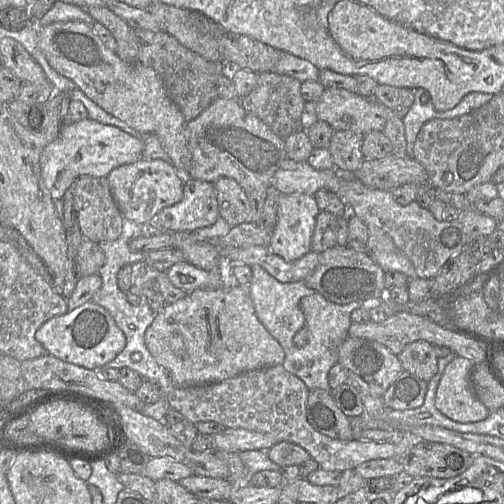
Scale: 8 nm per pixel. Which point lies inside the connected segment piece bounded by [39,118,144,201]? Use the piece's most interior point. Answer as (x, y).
(87, 147)

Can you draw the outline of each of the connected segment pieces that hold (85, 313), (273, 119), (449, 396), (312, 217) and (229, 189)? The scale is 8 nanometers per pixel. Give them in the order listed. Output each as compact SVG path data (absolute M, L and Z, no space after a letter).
M91 300L44 322L37 329L35 339L48 354L91 370L99 370L112 361L126 344L123 331L116 325L110 313Z
M272 71L259 73L256 87L240 98L239 102L246 111L257 116L283 140L302 129L301 116L306 101L301 95L301 82L292 76Z
M456 356L441 376L435 394L435 406L443 415L460 423L478 422L490 415L474 392L470 371L473 363Z
M280 194L269 249L288 262L307 254L319 212L312 195Z
M221 177L213 182L219 205L219 216L231 227L246 222L250 205L245 190L232 178Z

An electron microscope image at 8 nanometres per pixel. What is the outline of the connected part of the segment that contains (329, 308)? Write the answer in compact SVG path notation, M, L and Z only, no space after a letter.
M319 293L303 297L299 302L299 308L307 324L307 342L303 347L295 346L295 349L290 348L287 351L287 357L281 364L283 368L298 377L309 391L314 389L330 391L328 372L333 365L338 363L339 347L348 337L352 311L361 307L363 307L363 302L355 301L339 305L328 301Z

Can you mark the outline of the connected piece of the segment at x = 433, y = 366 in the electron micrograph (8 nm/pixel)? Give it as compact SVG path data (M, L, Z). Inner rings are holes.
M418 340L408 344L397 356L406 372L429 382L437 373L437 360L432 344Z

